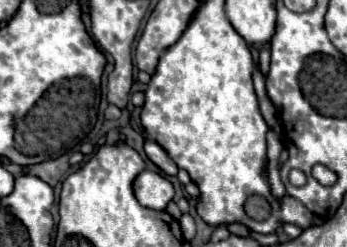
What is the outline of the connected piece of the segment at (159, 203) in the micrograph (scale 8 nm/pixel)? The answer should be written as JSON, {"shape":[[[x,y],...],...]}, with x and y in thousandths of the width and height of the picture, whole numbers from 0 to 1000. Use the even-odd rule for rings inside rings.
{"shape":[[[409,692],[386,725],[386,789],[409,838],[473,854],[484,814],[501,798],[496,741],[444,692]]]}

